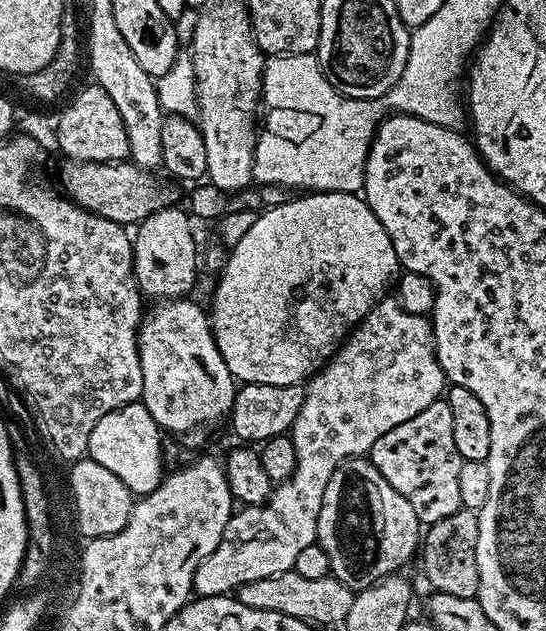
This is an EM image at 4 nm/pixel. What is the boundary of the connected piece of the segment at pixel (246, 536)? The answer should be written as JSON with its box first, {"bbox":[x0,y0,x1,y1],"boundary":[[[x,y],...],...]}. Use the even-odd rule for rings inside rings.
{"bbox":[193,297,448,597],"boundary":[[[383,297],[375,303],[361,320],[352,328],[349,335],[342,341],[341,347],[334,352],[330,358],[330,362],[313,376],[305,384],[304,405],[300,405],[300,413],[296,417],[293,427],[290,428],[288,434],[292,445],[296,449],[296,469],[292,473],[292,477],[288,477],[285,481],[277,484],[271,490],[270,496],[259,507],[243,506],[241,509],[235,510],[231,515],[228,525],[224,529],[224,537],[220,537],[220,545],[216,545],[216,549],[212,553],[208,553],[208,557],[204,557],[204,561],[200,561],[200,565],[194,574],[193,594],[198,597],[207,595],[225,595],[227,593],[237,592],[240,585],[248,585],[248,581],[260,581],[260,577],[272,577],[276,573],[284,573],[285,571],[294,570],[294,562],[296,556],[302,552],[307,545],[312,545],[318,538],[318,518],[320,517],[320,505],[324,501],[324,489],[328,489],[328,481],[332,481],[332,473],[336,473],[336,469],[341,463],[347,459],[365,456],[372,449],[372,445],[376,441],[380,441],[380,437],[384,437],[384,433],[388,433],[388,429],[396,429],[396,425],[404,425],[404,421],[408,421],[411,417],[416,417],[416,413],[424,413],[424,409],[428,409],[428,405],[439,402],[443,398],[444,392],[447,390],[448,380],[444,369],[440,365],[440,361],[434,352],[434,325],[427,316],[417,315],[416,313],[408,313],[402,310],[401,303],[394,297]]]}

